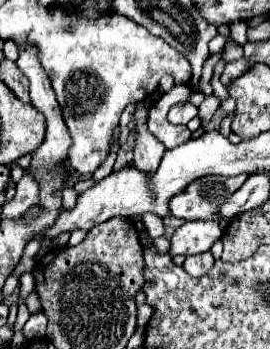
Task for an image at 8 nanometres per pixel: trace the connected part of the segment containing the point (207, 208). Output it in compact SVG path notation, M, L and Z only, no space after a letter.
M207 176L203 180L195 180L187 192L173 196L169 202L169 210L173 216L183 220L221 220L219 208L221 204L247 180L247 176Z

